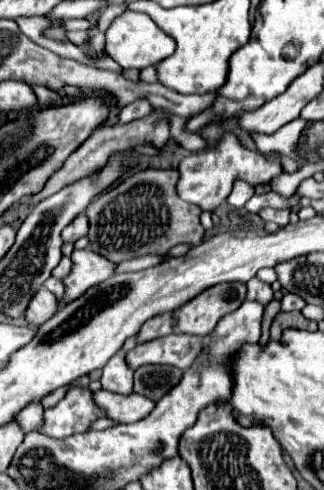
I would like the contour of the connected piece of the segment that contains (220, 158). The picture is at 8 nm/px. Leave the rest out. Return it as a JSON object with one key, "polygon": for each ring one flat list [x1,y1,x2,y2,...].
{"polygon":[[225,134,215,148,191,154,181,160,181,180,177,184,177,192,185,202,197,204,203,210,215,210,231,194,231,186,237,178,249,182,251,186,257,186,269,184,269,180,277,174,281,174,279,162,267,162,259,152,243,148,233,134]]}

